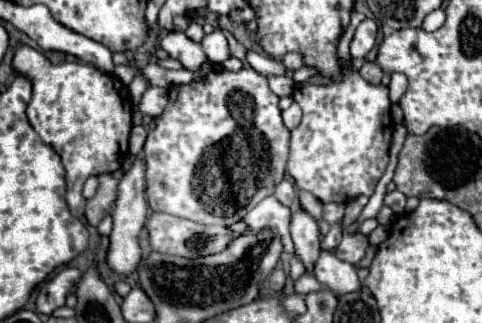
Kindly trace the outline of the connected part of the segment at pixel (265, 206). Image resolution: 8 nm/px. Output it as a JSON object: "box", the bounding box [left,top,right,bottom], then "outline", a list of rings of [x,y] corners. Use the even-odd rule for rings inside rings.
{"box":[245,197,293,253],"outline":[[[265,197],[261,203],[257,203],[257,207],[253,207],[245,217],[245,225],[251,231],[261,231],[261,229],[277,229],[283,241],[283,247],[287,253],[293,253],[293,241],[289,235],[289,219],[291,219],[291,211],[277,203],[277,199]]]}

